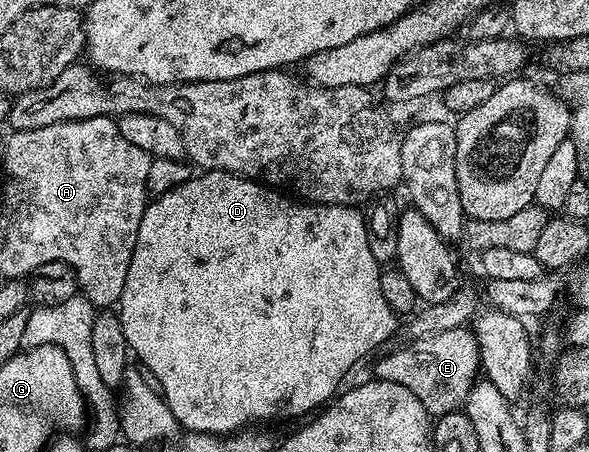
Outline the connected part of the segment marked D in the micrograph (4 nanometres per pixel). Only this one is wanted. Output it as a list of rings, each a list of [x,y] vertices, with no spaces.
[[[204,170],[182,182],[182,186],[174,186],[174,190],[155,197],[144,209],[130,270],[126,270],[118,317],[131,355],[143,365],[147,375],[158,385],[174,418],[185,433],[205,432],[227,436],[256,422],[252,420],[288,420],[291,416],[313,413],[337,395],[341,387],[340,379],[359,360],[366,359],[375,348],[383,349],[383,344],[391,336],[397,335],[398,330],[394,324],[392,327],[392,319],[398,313],[382,298],[382,266],[374,260],[367,242],[365,213],[356,206],[297,202],[295,199],[287,200],[283,195],[283,191],[258,180],[248,180],[232,172]]]

